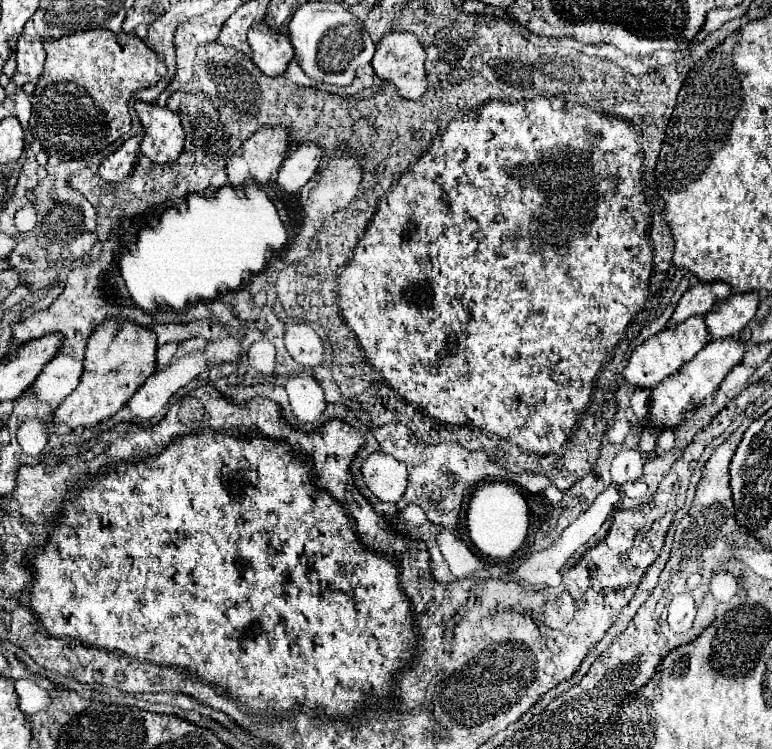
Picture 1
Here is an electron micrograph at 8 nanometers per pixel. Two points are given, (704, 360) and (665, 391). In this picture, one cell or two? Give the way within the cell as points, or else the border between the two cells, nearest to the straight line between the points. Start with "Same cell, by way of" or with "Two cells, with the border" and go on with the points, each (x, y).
Same cell, by way of (684, 393)

